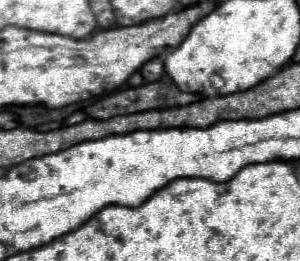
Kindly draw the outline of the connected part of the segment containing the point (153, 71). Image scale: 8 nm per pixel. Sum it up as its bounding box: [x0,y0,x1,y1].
[141,58,163,82]

